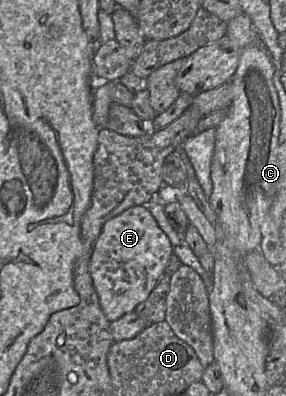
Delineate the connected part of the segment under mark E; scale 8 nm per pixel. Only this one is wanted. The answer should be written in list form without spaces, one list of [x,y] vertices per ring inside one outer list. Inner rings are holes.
[[[142,205],[133,206],[109,219],[97,237],[89,260],[89,274],[106,318],[112,322],[135,310],[158,284],[174,247],[151,212]]]

